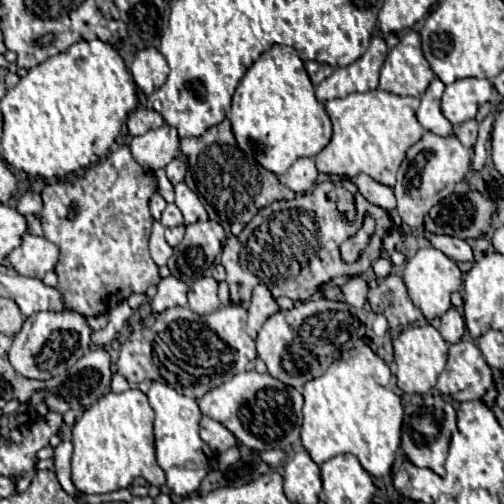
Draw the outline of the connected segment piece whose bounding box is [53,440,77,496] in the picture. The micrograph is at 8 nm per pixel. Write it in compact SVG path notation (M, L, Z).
M63 440L57 448L55 448L55 454L53 454L53 462L55 462L55 474L63 486L63 490L71 496L77 494L71 478L69 478L69 468L71 468L71 452L73 452L73 444Z

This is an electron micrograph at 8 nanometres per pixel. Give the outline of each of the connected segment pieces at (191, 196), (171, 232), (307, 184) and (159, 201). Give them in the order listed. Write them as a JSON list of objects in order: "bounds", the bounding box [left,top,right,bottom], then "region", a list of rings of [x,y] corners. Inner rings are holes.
[{"bounds":[175,182,207,224],"region":[[[179,182],[175,186],[175,204],[181,210],[181,214],[185,218],[185,224],[207,220],[207,212],[200,202],[197,192],[191,190],[185,182]]]},{"bounds":[165,226,185,246],"region":[[[175,226],[175,228],[165,228],[165,240],[169,242],[169,246],[177,246],[183,240],[185,234],[185,226]]]},{"bounds":[279,158,317,192],"region":[[[299,158],[285,174],[279,176],[279,180],[293,192],[309,190],[317,180],[317,168],[313,158]]]},{"bounds":[149,194,167,220],"region":[[[153,194],[151,196],[151,200],[149,200],[149,210],[151,210],[151,214],[153,214],[153,218],[155,220],[161,220],[161,212],[163,212],[163,208],[167,206],[167,202],[161,198],[161,194]]]}]

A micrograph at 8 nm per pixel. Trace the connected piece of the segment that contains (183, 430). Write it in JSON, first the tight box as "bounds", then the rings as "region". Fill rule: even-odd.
{"bounds":[147,382,209,496],"region":[[[151,382],[147,398],[155,410],[155,450],[157,462],[167,474],[167,486],[177,496],[189,496],[197,492],[201,480],[209,472],[209,458],[203,452],[204,442],[199,438],[199,406],[193,398],[177,394],[171,386],[161,382]]]}

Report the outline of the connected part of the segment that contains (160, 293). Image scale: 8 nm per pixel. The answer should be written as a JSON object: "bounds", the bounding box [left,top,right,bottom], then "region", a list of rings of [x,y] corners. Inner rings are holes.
{"bounds":[151,276,187,314],"region":[[[169,276],[159,282],[157,294],[151,300],[151,312],[159,314],[173,306],[187,306],[187,284]]]}

